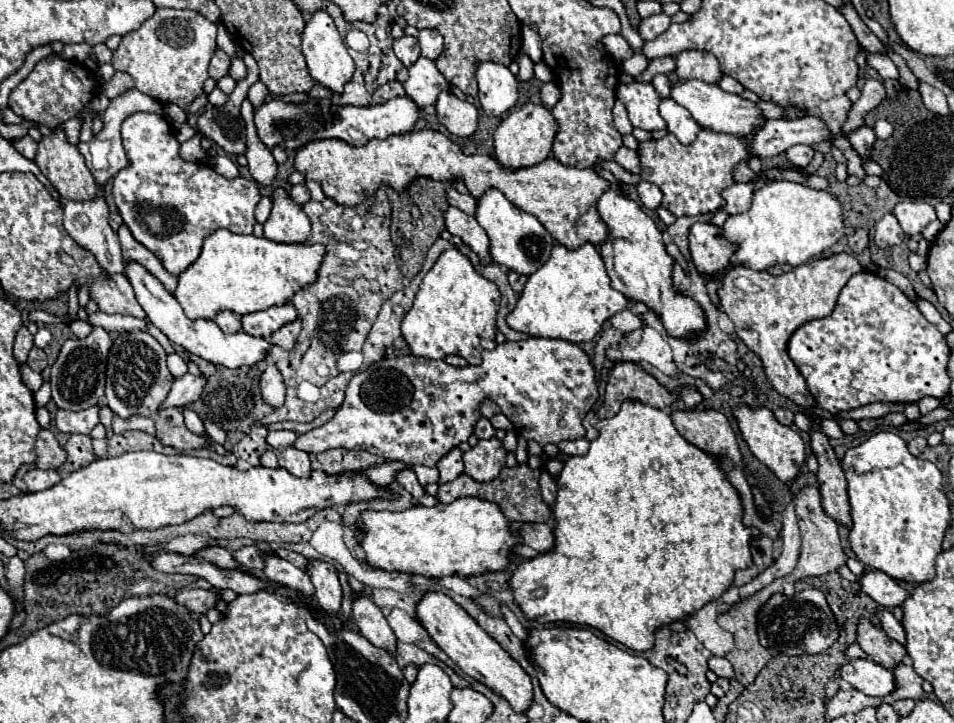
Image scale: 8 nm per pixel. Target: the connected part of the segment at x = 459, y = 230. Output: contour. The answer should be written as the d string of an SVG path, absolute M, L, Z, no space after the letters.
M448 208L448 212L444 214L444 220L446 220L446 230L452 236L460 236L462 242L468 244L482 258L482 262L492 260L488 254L488 236L474 216L458 208Z

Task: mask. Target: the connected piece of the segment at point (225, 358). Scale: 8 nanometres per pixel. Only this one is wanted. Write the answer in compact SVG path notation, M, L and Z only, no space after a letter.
M124 262L126 266L126 278L130 280L134 292L136 292L136 300L138 304L144 308L146 318L168 336L170 342L182 346L186 352L190 352L192 356L204 358L212 364L218 366L226 366L226 368L244 368L244 366L256 366L258 362L264 360L266 352L270 350L270 344L262 338L254 338L248 336L246 332L236 332L236 334L226 334L222 332L212 320L190 320L186 318L182 306L178 306L178 300L174 298L174 294L170 294L162 282L158 282L158 278L154 278L142 264L138 262Z

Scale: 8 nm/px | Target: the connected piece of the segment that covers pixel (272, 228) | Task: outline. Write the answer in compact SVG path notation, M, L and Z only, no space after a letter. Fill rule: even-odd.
M284 188L272 194L272 210L264 222L264 236L274 242L304 242L310 236L310 218Z

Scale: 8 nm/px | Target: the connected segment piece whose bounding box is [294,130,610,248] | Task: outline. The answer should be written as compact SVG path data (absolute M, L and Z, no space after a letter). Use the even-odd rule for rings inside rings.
M414 130L386 140L370 140L360 148L338 138L314 140L298 150L294 166L306 180L316 180L324 194L342 206L366 202L380 186L390 186L396 192L402 192L414 178L424 176L440 182L462 180L474 198L480 198L488 188L498 188L520 210L536 216L544 228L568 248L578 248L584 242L598 246L608 234L608 226L596 212L596 200L610 188L610 182L600 178L596 170L564 166L556 158L548 158L528 168L506 170L494 156L466 156L456 142L436 130Z

